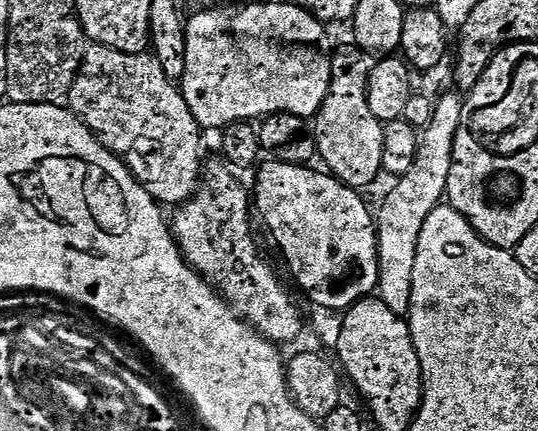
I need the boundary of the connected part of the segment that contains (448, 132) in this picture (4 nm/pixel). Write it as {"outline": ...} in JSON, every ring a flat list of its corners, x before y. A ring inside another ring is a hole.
{"outline":[[458,92,447,93,435,101,435,114,422,130,419,142,419,156,415,164,398,178,399,182,387,193,383,206,377,209,377,228,379,231,379,276,378,296,393,312,403,315,411,303,411,288,419,240,425,221,438,205,444,204,447,184,451,174,451,161,455,158,455,137,465,121,465,101]]}

